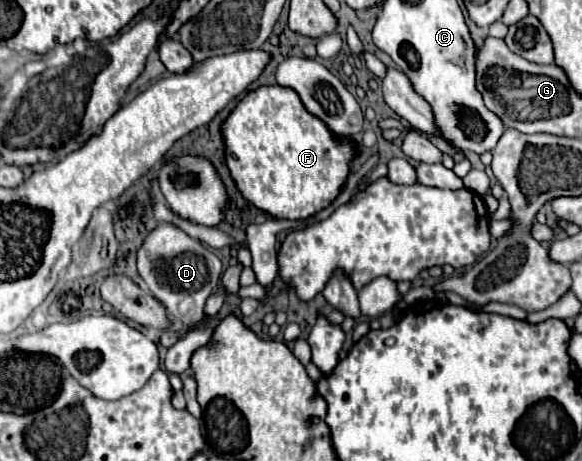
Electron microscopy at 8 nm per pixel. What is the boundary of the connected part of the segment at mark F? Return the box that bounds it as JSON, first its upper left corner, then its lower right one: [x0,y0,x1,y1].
[220,84,356,220]

